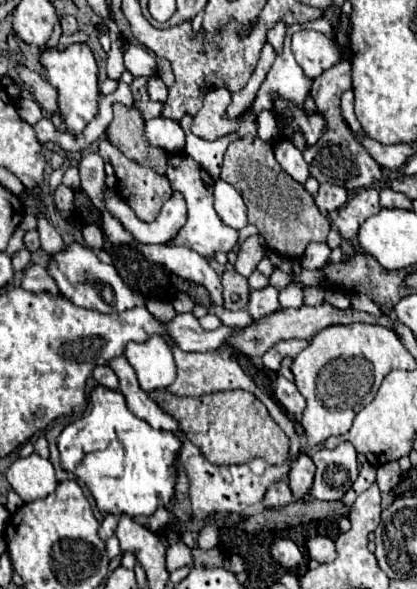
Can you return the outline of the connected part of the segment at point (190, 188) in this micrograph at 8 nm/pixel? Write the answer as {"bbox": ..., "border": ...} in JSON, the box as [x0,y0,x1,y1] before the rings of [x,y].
{"bbox":[167,153,239,257],"border":[[[177,153],[169,155],[167,163],[167,177],[171,181],[171,187],[175,191],[181,191],[187,203],[187,223],[181,227],[175,239],[171,239],[171,245],[185,245],[193,251],[197,251],[203,257],[213,257],[217,251],[231,251],[239,239],[237,231],[227,227],[221,217],[217,215],[213,207],[213,179],[211,175],[197,163],[193,161],[187,153]]]}

